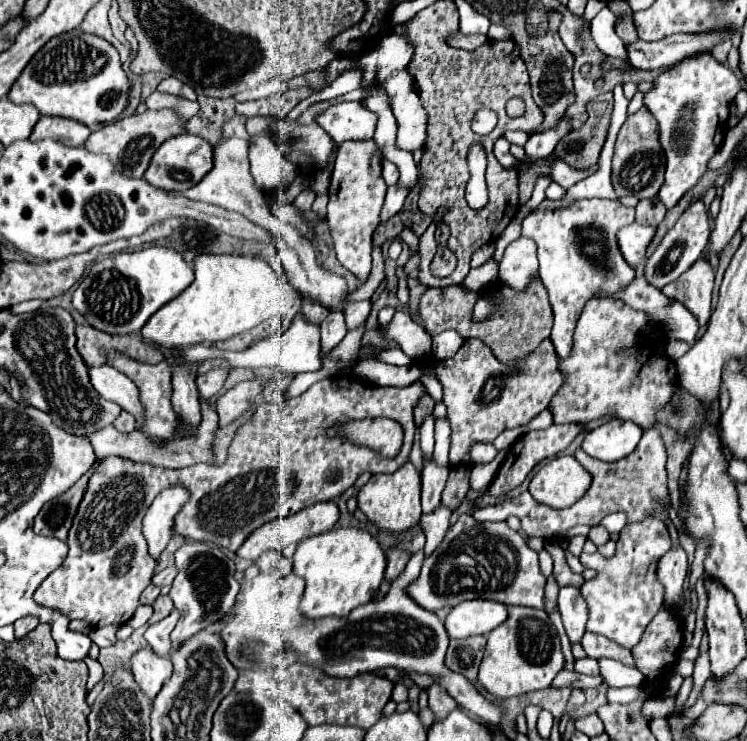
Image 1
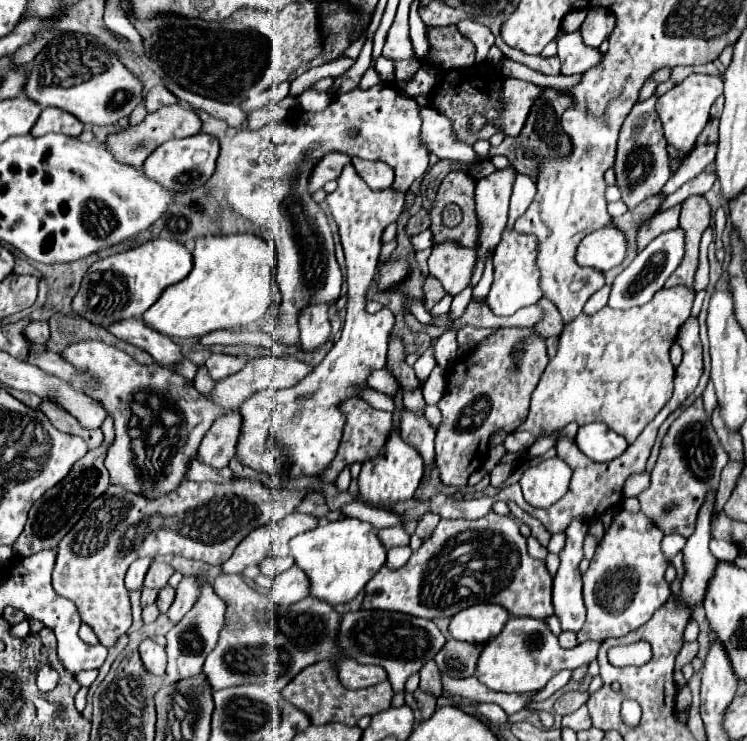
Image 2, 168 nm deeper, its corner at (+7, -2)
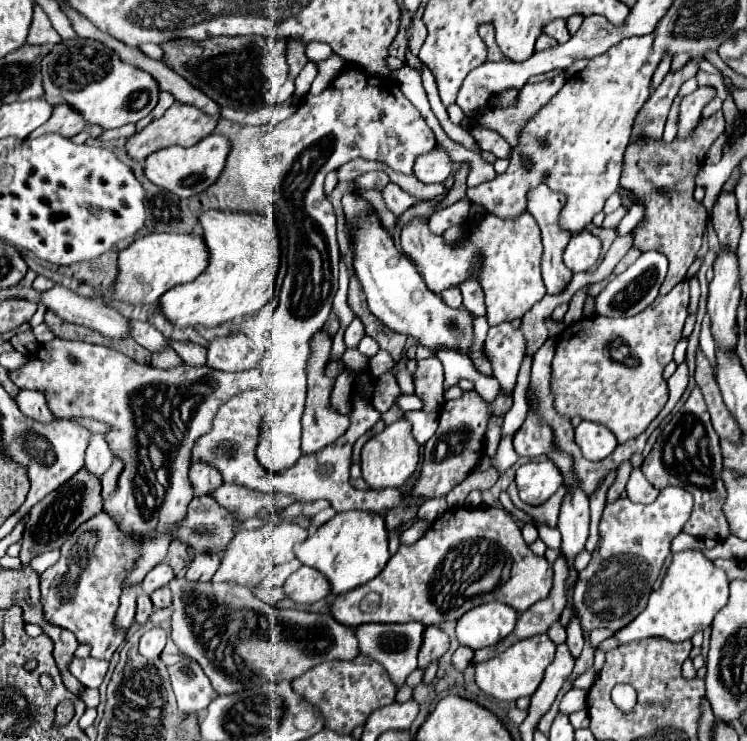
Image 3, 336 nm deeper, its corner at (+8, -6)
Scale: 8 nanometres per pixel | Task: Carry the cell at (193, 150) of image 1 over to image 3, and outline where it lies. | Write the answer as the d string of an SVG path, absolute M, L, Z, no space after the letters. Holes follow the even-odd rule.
M210 134L204 140L200 140L196 146L190 148L168 146L164 150L150 154L144 162L144 174L156 186L174 192L180 198L190 198L210 188L210 184L214 184L214 180L220 176L222 168L226 166L228 152L230 152L230 140L220 134Z

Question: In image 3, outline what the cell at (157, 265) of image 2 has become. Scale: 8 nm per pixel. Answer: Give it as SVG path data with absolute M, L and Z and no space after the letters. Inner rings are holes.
M146 234L134 240L126 250L118 256L118 278L112 290L114 300L130 302L130 304L148 304L156 302L164 292L178 284L186 284L194 280L200 272L206 270L210 260L208 246L202 236L196 234Z

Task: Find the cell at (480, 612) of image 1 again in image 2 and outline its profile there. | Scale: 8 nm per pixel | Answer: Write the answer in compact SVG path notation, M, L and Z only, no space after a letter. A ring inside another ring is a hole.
M479 604L461 610L451 618L449 634L455 640L471 644L487 644L505 626L509 612L497 604Z

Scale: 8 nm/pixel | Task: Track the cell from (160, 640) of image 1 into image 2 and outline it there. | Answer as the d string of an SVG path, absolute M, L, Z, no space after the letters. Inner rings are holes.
M185 576L181 580L181 584L177 586L177 594L175 594L175 600L173 600L171 608L167 610L167 618L169 618L171 624L179 622L189 612L189 608L195 604L197 594L199 594L197 580L191 578L191 576Z

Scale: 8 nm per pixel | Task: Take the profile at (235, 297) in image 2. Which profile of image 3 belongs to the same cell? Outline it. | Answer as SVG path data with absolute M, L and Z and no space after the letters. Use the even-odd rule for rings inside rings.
M202 212L202 236L210 248L208 268L192 282L170 288L160 300L164 316L178 326L218 326L236 316L258 312L275 294L280 266L276 222L256 212Z

